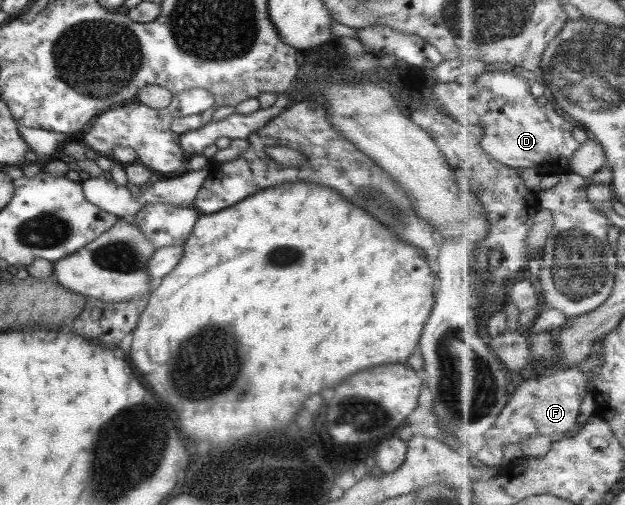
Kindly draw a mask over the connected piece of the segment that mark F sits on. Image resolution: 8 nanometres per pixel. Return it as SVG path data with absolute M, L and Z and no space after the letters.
M577 367L560 369L534 379L522 381L511 396L507 407L499 414L495 426L487 432L487 443L476 453L488 468L497 468L502 462L502 452L507 444L520 444L531 436L551 436L554 442L577 428L581 406L587 394L594 393L594 386L588 387L588 378L593 382L595 371L582 372Z

